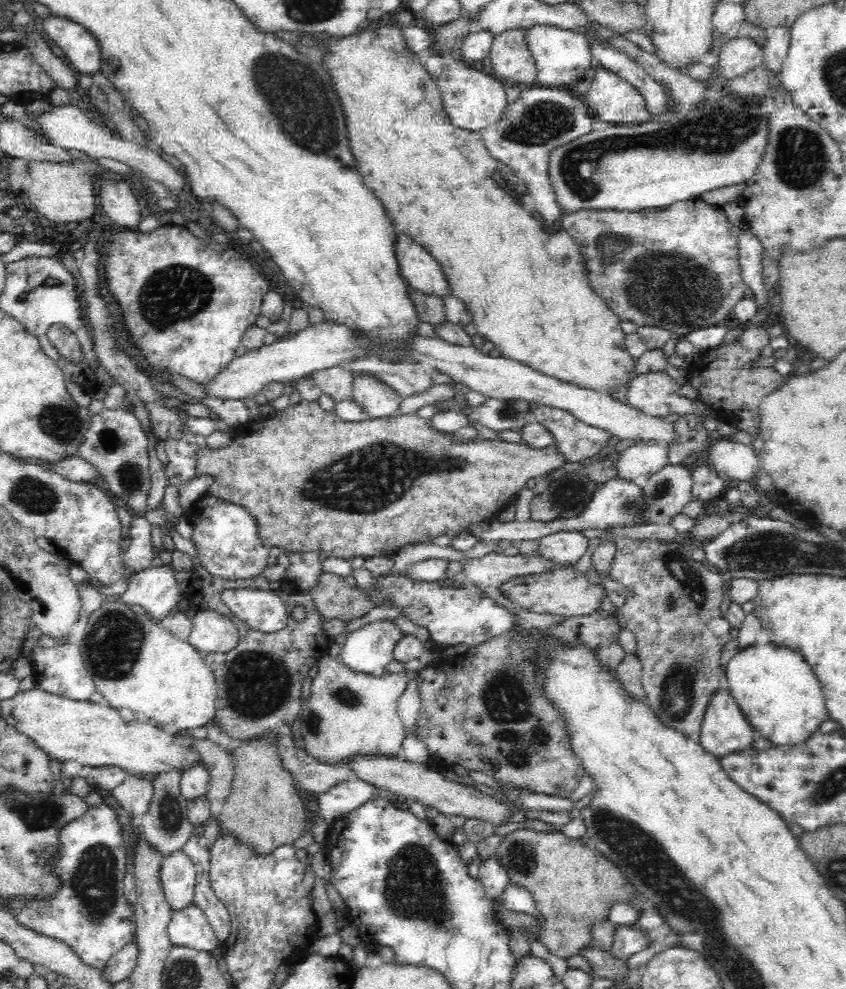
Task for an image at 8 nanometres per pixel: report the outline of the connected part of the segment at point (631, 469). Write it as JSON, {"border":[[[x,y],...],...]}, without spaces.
{"border":[[[648,439],[635,442],[622,452],[617,476],[642,481],[669,464],[669,444]]]}

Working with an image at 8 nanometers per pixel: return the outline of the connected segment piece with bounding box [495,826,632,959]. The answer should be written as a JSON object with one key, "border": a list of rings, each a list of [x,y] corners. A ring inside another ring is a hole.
{"border":[[[516,828],[502,837],[500,846],[496,849],[495,857],[498,863],[504,867],[509,877],[509,884],[525,888],[533,898],[538,918],[538,926],[535,937],[546,946],[553,955],[568,959],[578,955],[584,946],[592,946],[593,935],[590,926],[594,922],[606,920],[609,904],[614,901],[632,900],[631,886],[624,880],[622,873],[588,845],[582,845],[580,840],[572,839],[558,831],[536,832],[532,828]]]}

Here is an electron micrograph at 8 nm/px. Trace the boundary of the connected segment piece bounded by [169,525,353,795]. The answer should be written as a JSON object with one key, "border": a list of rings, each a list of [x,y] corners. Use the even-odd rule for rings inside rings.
{"border":[[[176,525],[170,528],[170,536],[174,539],[176,543],[176,549],[187,553],[192,559],[192,579],[189,583],[189,588],[191,593],[188,594],[188,599],[190,599],[190,607],[195,611],[206,611],[214,610],[219,614],[228,617],[236,626],[239,632],[239,642],[236,648],[229,650],[226,654],[216,654],[207,653],[205,654],[205,661],[214,675],[216,675],[216,684],[218,685],[218,690],[216,694],[216,714],[214,717],[214,726],[223,726],[227,730],[227,735],[235,743],[242,743],[243,741],[248,741],[254,738],[267,737],[269,742],[273,742],[277,748],[277,758],[279,758],[280,766],[289,774],[291,781],[295,785],[296,789],[308,790],[308,792],[314,792],[315,794],[322,794],[326,792],[331,786],[334,786],[337,782],[346,780],[348,777],[352,777],[353,774],[351,770],[345,765],[334,767],[328,763],[322,763],[308,754],[304,750],[301,744],[296,745],[294,738],[292,737],[292,726],[298,721],[298,716],[301,712],[301,706],[304,701],[302,700],[302,684],[308,674],[310,674],[310,668],[317,664],[318,659],[323,655],[328,653],[329,646],[332,643],[332,639],[326,635],[324,629],[322,629],[322,622],[320,621],[323,617],[320,612],[316,609],[313,604],[313,600],[310,595],[307,594],[290,594],[292,586],[288,584],[286,590],[286,606],[288,606],[288,624],[286,628],[282,628],[278,632],[273,632],[272,634],[263,633],[260,630],[254,630],[248,627],[248,625],[241,621],[236,615],[234,615],[228,606],[222,601],[222,592],[228,589],[240,589],[240,588],[260,588],[260,590],[272,590],[272,582],[266,579],[264,575],[254,576],[252,582],[245,581],[224,581],[222,579],[214,579],[213,576],[206,572],[206,569],[200,565],[197,560],[195,560],[195,547],[193,542],[184,539],[177,531]],[[294,608],[306,610],[306,616],[303,620],[294,619],[292,612]]]}

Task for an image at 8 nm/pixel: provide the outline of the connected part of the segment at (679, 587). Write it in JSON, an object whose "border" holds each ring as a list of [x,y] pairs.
{"border":[[[618,537],[615,555],[609,566],[609,576],[618,580],[628,590],[628,598],[620,609],[620,614],[636,638],[636,655],[643,671],[641,683],[645,698],[654,713],[671,727],[676,727],[690,738],[700,733],[708,702],[720,690],[720,674],[726,667],[722,665],[722,650],[730,640],[730,622],[726,619],[723,575],[706,561],[696,561],[690,557],[690,546],[664,540],[638,540],[638,538]]]}

